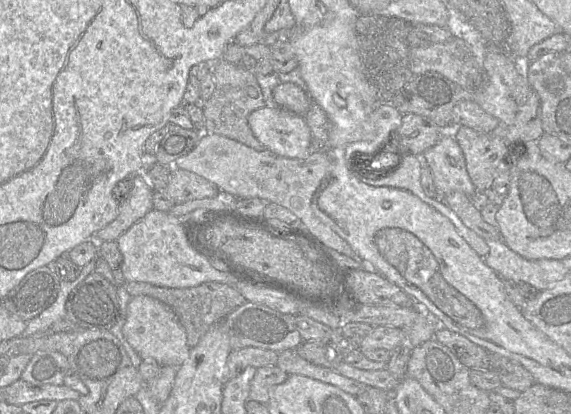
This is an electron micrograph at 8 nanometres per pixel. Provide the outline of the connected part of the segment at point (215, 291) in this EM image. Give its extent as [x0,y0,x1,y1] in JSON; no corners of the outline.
[120,280,246,348]

